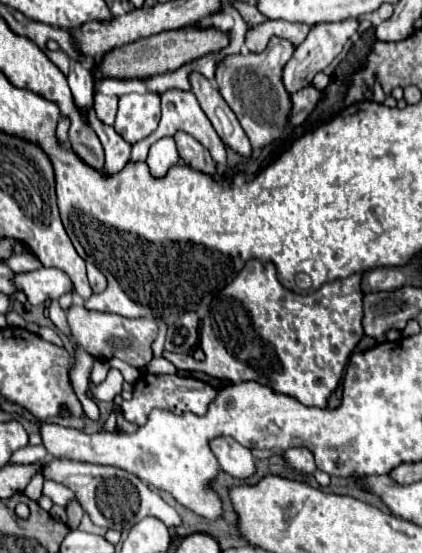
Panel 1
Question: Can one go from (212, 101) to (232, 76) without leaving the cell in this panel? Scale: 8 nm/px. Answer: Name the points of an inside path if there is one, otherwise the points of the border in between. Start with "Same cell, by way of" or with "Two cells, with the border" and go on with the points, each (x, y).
Two cells, with the border (214, 81), (219, 93), (221, 93), (227, 105), (229, 105), (231, 111), (237, 116), (253, 149)

